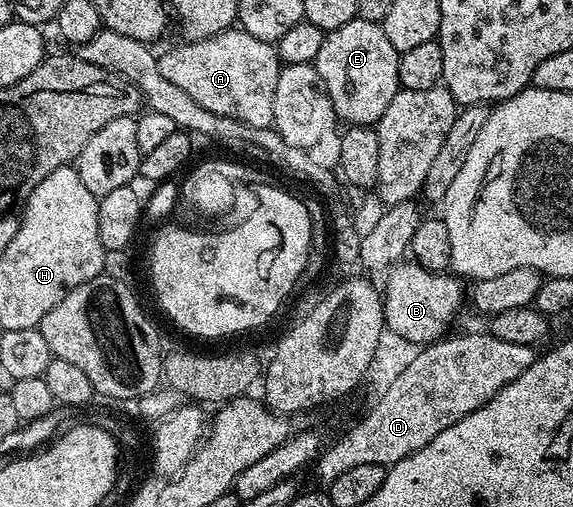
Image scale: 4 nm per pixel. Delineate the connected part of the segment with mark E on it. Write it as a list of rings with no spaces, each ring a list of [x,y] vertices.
[[[358,17],[326,32],[314,68],[324,93],[340,120],[352,127],[369,127],[379,122],[394,95],[400,90],[400,52],[389,45],[382,26]]]

